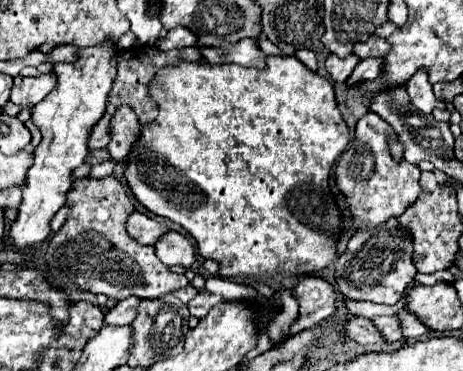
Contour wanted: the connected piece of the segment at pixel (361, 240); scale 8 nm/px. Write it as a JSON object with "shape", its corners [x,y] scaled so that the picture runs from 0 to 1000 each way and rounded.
{"shape":[[[844,585],[814,612],[775,617],[754,644],[749,671],[732,687],[724,714],[728,779],[737,795],[762,811],[806,811],[836,822],[862,811],[896,736],[901,720],[892,709],[892,639],[888,623],[857,596],[857,585]]]}

